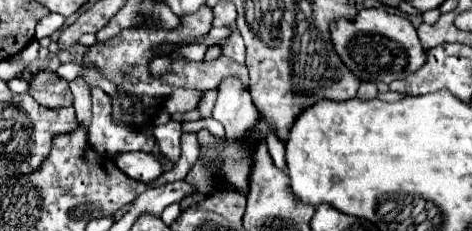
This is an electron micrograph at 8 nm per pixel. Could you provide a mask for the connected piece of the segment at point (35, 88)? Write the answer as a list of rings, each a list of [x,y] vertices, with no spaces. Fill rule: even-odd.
[[[42,69],[34,75],[30,95],[38,103],[52,109],[72,105],[72,93],[70,93],[68,81],[64,81],[62,77],[58,77],[54,71],[48,71],[48,69]]]

